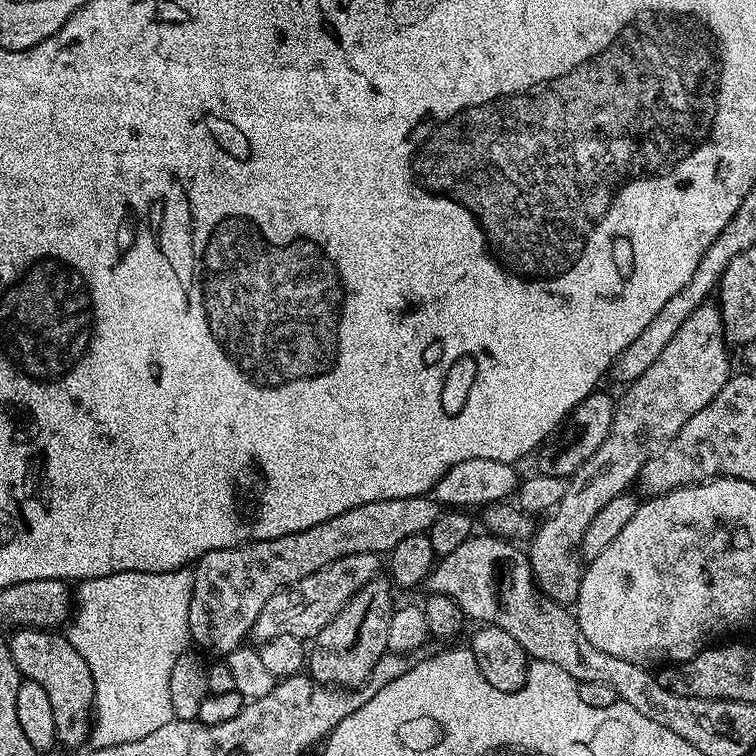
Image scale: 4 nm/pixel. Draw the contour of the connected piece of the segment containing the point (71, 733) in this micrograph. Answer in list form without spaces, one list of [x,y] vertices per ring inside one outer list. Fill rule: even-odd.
[[[17,628],[7,637],[8,649],[21,677],[38,682],[54,706],[56,739],[61,745],[76,748],[89,739],[94,719],[94,682],[86,658],[74,650],[67,635],[43,628]]]

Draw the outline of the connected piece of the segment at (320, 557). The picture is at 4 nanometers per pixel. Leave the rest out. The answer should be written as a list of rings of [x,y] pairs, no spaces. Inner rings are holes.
[[[428,494],[366,502],[362,506],[354,506],[354,510],[346,510],[346,514],[338,514],[338,518],[326,518],[326,522],[318,522],[318,526],[310,526],[310,530],[298,530],[282,538],[250,540],[246,544],[238,545],[237,548],[210,550],[195,561],[192,568],[194,590],[190,594],[190,630],[188,631],[191,643],[205,648],[208,652],[217,652],[220,655],[217,657],[227,657],[229,652],[241,647],[249,639],[262,606],[266,605],[266,602],[278,591],[346,555],[371,552],[387,554],[394,546],[398,546],[398,542],[402,542],[402,538],[410,538],[410,534],[427,532],[432,523],[440,517],[441,511],[441,505]]]

